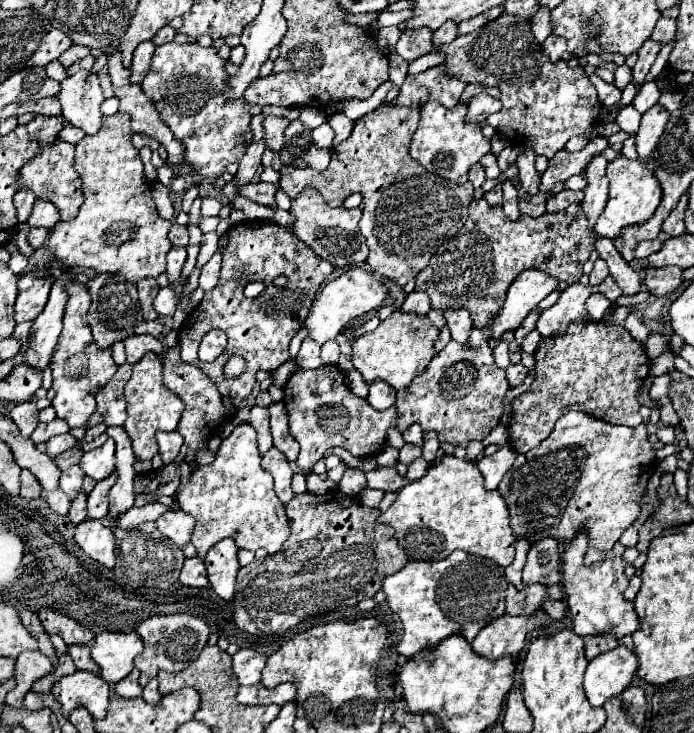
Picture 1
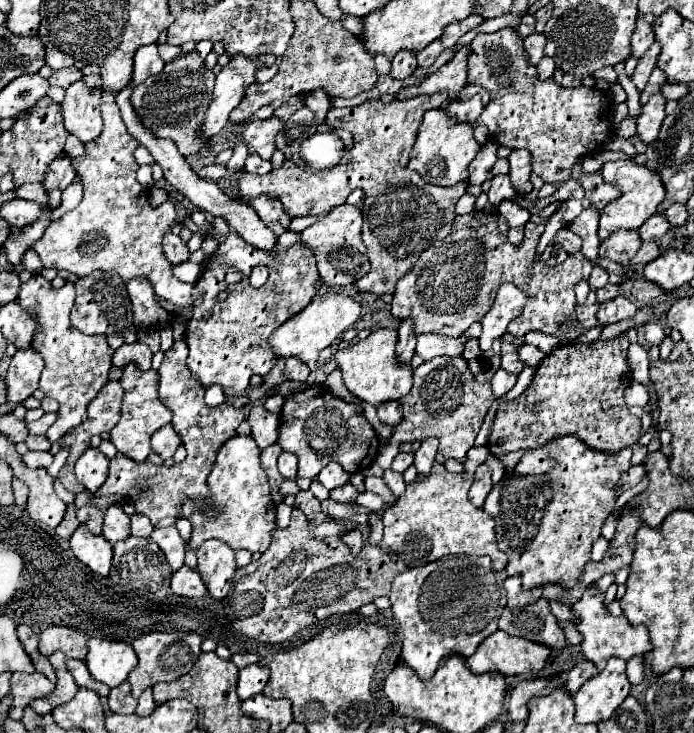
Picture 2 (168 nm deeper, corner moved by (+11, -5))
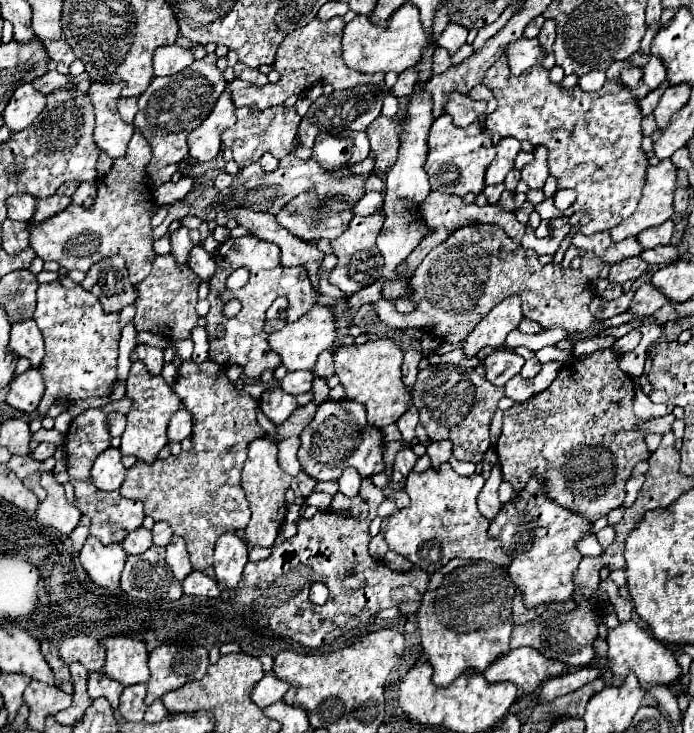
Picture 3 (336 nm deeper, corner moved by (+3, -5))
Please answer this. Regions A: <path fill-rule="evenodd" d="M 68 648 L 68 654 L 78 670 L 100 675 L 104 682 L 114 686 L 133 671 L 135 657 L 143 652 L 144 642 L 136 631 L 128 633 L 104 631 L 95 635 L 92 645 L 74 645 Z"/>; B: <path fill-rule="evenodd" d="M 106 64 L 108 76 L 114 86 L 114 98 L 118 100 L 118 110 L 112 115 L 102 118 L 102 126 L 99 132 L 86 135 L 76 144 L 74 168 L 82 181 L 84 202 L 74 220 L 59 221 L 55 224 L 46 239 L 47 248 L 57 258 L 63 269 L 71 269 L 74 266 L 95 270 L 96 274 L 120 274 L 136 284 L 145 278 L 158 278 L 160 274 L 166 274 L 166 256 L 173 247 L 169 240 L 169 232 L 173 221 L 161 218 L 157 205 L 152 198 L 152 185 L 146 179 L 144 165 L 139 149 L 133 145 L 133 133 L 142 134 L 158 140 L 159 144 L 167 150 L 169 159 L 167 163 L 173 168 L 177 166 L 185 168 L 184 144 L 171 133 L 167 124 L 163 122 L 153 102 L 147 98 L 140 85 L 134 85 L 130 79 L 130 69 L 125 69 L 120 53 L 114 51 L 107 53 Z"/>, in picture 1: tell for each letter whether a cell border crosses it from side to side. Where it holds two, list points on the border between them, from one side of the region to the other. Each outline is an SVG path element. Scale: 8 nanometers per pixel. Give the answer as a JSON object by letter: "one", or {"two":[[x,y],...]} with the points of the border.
{"A":{"two":[[90,645],[90,655],[99,667],[100,674]]},"B":{"two":[[117,111],[126,112],[130,116],[130,127],[133,132]]}}

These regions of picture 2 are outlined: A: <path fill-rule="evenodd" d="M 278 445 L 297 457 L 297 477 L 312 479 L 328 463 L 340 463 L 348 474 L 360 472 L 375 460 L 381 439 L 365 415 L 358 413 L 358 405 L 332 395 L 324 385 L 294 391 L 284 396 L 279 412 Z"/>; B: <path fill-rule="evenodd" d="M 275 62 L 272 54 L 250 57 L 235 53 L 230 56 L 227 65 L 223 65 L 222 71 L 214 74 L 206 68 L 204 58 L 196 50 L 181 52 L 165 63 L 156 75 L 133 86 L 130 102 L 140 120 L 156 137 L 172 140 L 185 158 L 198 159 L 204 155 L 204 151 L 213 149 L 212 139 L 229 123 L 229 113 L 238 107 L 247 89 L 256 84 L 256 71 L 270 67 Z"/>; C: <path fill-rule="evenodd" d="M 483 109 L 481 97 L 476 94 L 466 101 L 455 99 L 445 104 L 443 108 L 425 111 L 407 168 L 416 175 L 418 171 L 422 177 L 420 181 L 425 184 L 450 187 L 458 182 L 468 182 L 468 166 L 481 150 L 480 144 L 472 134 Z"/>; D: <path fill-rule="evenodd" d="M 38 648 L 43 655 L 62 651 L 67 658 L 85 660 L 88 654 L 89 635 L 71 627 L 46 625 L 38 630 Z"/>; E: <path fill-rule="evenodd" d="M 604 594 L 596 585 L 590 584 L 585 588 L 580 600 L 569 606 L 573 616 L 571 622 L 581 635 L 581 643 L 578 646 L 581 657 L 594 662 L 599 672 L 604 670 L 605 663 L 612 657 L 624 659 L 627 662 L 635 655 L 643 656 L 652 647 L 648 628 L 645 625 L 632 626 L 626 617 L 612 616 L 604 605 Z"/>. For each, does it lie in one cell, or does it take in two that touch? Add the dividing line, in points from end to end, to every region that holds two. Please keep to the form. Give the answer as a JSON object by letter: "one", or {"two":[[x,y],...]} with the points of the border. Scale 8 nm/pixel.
{"A":"one","B":{"two":[[215,74],[212,98],[207,107],[200,131],[211,139]]},"C":{"two":[[444,107],[445,111],[458,121],[470,122],[473,125]]},"D":"one","E":"one"}

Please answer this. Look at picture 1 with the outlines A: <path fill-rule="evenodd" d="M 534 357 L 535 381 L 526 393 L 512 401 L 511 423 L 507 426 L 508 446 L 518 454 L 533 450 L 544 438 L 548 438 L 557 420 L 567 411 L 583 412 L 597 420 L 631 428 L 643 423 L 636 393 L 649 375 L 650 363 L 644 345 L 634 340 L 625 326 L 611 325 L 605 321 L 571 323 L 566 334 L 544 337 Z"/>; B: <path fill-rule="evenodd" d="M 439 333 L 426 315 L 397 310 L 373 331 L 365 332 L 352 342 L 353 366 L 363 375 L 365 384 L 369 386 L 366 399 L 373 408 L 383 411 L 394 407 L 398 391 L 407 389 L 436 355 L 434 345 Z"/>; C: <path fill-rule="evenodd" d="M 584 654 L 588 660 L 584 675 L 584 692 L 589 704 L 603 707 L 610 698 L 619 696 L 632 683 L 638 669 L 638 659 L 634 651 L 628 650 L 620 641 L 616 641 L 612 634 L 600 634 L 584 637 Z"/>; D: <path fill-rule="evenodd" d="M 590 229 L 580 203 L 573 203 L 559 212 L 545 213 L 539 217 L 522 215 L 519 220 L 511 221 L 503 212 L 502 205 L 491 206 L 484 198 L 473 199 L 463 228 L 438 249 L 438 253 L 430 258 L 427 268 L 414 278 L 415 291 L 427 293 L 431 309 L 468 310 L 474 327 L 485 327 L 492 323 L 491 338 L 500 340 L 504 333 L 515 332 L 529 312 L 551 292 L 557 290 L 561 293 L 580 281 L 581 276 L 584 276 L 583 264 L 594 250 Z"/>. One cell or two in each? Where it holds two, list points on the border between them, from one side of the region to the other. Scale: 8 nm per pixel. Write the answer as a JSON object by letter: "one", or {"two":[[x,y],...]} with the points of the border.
{"A":"one","B":{"two":[[368,385],[375,379],[379,379],[397,391]]},"C":{"two":[[619,645],[603,652],[588,661]]},"D":{"two":[[556,289],[555,279],[541,269],[529,268],[522,271],[506,289],[492,322]]}}

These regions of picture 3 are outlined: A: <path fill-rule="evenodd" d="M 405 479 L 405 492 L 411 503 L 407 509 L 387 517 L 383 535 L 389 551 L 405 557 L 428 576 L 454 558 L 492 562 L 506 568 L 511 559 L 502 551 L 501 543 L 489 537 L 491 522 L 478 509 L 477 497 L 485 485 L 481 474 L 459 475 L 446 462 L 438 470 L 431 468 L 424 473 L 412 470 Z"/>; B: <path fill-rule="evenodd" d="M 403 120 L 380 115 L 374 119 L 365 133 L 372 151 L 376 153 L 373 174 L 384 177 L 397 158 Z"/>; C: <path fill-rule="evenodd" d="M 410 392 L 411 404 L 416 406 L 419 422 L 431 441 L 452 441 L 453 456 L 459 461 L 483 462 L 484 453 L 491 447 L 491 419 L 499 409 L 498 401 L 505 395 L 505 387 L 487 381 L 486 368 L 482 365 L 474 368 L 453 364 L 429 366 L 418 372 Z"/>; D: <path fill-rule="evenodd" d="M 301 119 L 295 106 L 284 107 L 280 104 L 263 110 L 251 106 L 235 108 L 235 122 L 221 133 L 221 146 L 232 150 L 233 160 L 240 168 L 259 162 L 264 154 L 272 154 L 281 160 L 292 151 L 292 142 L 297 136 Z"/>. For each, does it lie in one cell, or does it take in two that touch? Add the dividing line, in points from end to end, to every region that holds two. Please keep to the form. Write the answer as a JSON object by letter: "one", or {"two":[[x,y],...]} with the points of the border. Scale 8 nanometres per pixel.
{"A":"one","B":"one","C":"one","D":"one"}

